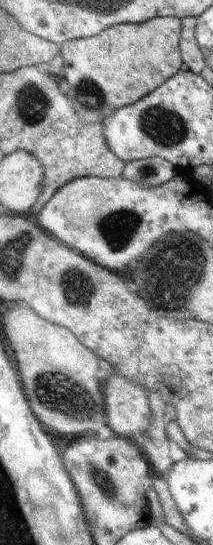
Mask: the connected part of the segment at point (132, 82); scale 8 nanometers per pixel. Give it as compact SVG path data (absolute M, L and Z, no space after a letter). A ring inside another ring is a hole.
M158 16L141 24L107 27L94 37L76 38L60 45L64 79L68 81L76 113L86 123L99 123L115 110L147 96L180 71L181 18Z

